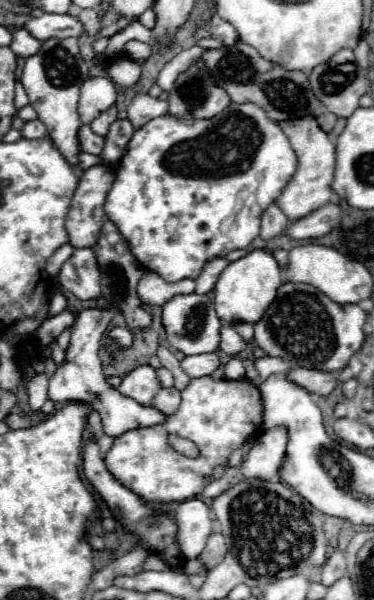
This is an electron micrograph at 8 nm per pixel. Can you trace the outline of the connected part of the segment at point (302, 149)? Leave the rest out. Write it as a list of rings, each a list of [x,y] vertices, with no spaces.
[[[304,115],[292,121],[280,121],[278,127],[288,137],[296,157],[298,157],[298,169],[292,175],[290,183],[284,187],[282,195],[278,197],[278,207],[288,215],[288,219],[300,219],[320,207],[324,207],[332,197],[332,173],[334,173],[334,157],[336,157],[336,145],[332,143],[330,135],[320,127],[314,115]]]

